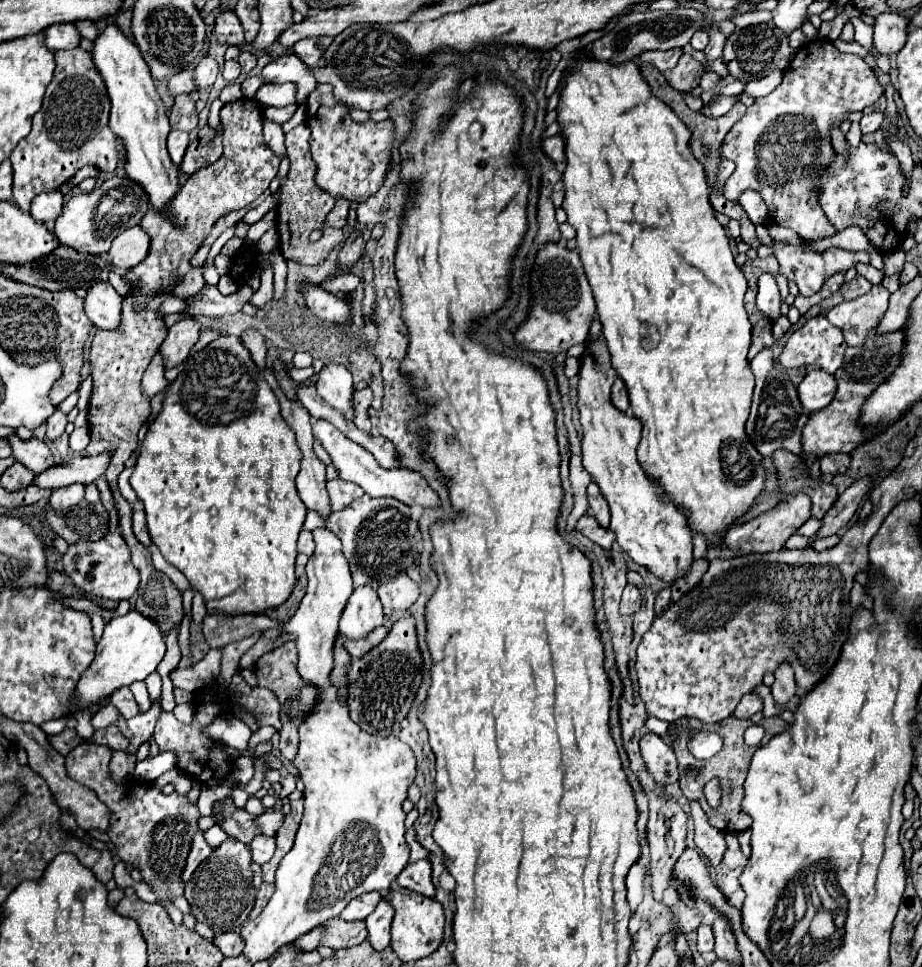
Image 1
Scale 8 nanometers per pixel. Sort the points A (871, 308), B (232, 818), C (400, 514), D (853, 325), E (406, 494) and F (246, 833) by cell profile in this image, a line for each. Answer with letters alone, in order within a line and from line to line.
A D
B F
C
E

